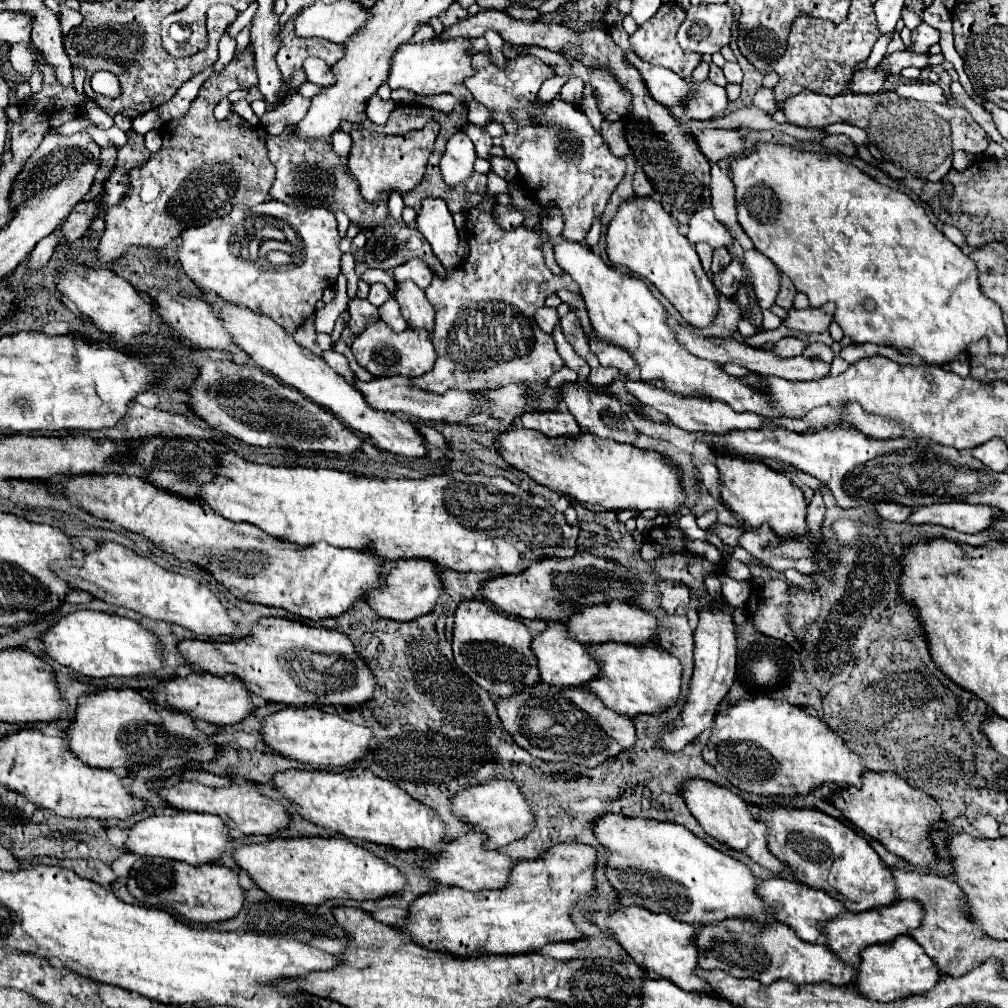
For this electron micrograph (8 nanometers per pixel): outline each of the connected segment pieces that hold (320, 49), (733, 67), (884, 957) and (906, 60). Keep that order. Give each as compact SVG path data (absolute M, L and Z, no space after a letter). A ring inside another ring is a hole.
M293 20L285 24L285 28L279 34L281 48L275 54L275 60L279 64L279 70L283 74L283 80L291 80L291 76L303 68L305 58L315 56L325 60L329 66L333 66L341 58L341 44L329 44L329 40L317 40L317 38L299 38L293 32Z
M727 62L727 64L723 66L723 72L725 72L725 78L727 78L727 82L741 84L741 78L743 78L743 74L741 74L741 68L739 68L739 64L737 64L737 62Z
M899 936L897 940L893 940L893 944L873 944L865 948L865 952L861 954L861 984L853 986L861 988L865 996L873 996L873 1000L897 1002L899 998L931 990L939 982L939 978L941 972L935 960L931 960L911 936Z
M893 52L889 56L885 56L877 70L883 70L887 74L899 74L903 68L907 66L915 66L915 68L927 68L927 54L925 56L917 56L913 52Z

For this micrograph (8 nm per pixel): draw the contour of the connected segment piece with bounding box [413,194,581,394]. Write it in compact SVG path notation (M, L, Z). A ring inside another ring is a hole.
M487 194L479 206L467 212L467 242L473 252L455 270L447 272L449 276L445 280L433 276L433 282L425 290L437 312L437 330L433 332L437 360L431 372L413 378L417 388L429 388L429 392L441 394L451 388L501 388L521 380L545 384L547 378L563 366L553 338L537 328L533 312L557 290L569 290L581 296L579 284L569 274L563 272L561 276L555 276L545 266L541 246L541 236L545 236L545 232L541 228L531 230L521 226L505 232L493 218L495 206L497 196ZM467 330L469 338L465 336L465 340L459 340L457 334L467 334Z

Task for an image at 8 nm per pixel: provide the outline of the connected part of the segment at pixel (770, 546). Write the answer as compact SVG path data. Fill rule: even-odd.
M817 490L815 496L813 496L813 500L811 500L811 504L809 504L809 508L807 508L809 532L805 536L785 536L785 538L779 538L775 532L771 532L771 528L753 528L753 530L743 532L743 536L739 538L739 546L745 548L755 560L759 560L761 564L769 566L775 572L785 572L789 568L795 568L801 574L807 574L807 572L823 572L825 576L829 576L831 574L831 566L829 566L829 562L823 556L819 556L823 516L825 516L825 504L823 504L821 490ZM811 544L813 544L813 550L811 550Z

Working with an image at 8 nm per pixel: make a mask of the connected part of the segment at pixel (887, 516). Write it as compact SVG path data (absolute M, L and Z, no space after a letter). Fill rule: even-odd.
M879 502L879 504L875 504L875 512L883 520L889 520L889 522L905 522L911 514L911 508L905 508L895 502Z

